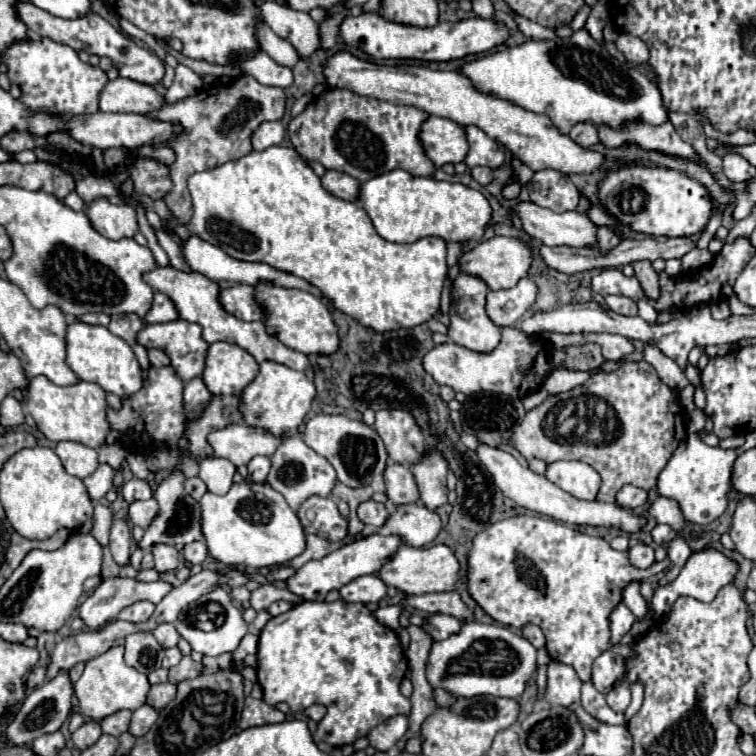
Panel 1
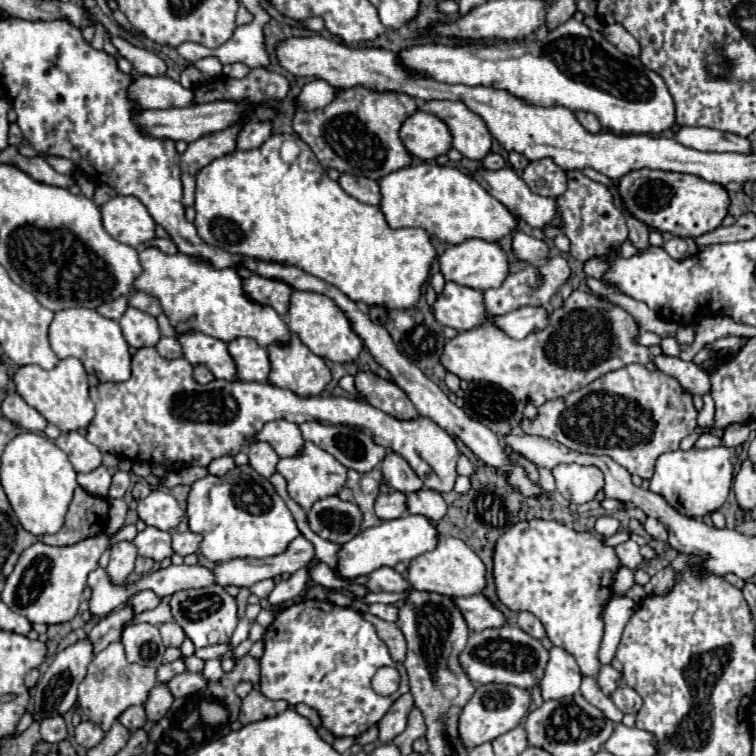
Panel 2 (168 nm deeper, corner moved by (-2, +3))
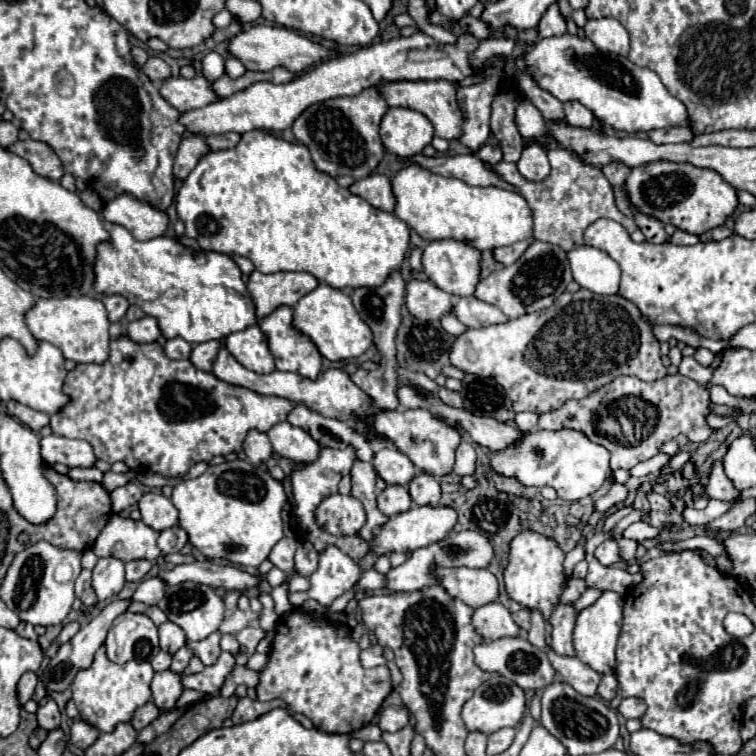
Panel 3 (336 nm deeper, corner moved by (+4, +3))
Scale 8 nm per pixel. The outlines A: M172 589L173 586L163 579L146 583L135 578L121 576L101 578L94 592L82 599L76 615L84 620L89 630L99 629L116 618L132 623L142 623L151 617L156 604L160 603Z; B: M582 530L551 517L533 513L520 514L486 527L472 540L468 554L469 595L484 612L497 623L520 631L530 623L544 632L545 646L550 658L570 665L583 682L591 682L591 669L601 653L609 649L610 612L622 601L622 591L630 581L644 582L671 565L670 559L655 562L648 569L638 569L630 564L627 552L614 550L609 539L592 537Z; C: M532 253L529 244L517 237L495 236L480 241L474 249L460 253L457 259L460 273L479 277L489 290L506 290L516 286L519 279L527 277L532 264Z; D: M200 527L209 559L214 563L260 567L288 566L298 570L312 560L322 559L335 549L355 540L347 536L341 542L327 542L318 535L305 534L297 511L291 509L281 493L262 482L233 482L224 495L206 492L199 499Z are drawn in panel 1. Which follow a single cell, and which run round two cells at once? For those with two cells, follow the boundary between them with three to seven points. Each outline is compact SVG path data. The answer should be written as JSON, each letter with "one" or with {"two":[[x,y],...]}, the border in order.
{"A":{"two":[[155,604],[150,600],[137,600],[132,604],[128,604],[117,615],[118,617]]},"B":"one","C":"one","D":{"two":[[306,534],[305,546],[302,551],[283,564]]}}

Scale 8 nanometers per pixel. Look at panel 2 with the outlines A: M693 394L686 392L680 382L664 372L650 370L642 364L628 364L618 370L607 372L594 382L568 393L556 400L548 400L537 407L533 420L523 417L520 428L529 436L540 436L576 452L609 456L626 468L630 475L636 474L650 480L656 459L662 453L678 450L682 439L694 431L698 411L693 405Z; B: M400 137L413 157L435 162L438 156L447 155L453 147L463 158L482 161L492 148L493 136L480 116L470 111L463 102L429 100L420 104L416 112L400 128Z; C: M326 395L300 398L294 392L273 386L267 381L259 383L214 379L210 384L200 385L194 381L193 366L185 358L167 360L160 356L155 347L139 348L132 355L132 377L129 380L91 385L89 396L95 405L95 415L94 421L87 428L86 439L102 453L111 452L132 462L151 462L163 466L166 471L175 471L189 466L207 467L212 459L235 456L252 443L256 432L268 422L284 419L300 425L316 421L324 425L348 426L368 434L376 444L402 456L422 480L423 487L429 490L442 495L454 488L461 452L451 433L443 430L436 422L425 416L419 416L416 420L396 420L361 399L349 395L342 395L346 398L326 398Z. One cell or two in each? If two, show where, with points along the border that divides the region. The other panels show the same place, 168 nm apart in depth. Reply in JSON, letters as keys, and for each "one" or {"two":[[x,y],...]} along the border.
{"A":"one","B":{"two":[[419,108],[436,115],[445,124],[451,133],[451,144],[453,146]]},"C":"one"}

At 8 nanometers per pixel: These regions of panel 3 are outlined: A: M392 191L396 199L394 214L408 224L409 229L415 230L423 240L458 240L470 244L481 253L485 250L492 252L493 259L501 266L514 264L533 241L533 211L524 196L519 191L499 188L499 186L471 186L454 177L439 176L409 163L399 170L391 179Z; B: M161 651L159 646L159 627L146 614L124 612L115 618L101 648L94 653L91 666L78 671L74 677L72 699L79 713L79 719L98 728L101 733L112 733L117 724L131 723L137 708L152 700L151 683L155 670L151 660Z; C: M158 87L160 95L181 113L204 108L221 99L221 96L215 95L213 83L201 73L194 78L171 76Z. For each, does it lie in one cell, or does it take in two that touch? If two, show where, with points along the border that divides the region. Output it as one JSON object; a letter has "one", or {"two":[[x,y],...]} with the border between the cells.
{"A":{"two":[[528,241],[518,240],[508,245],[496,247],[492,252]]},"B":{"two":[[104,645],[105,655],[116,663],[121,664],[131,659],[150,663]]},"C":"one"}

